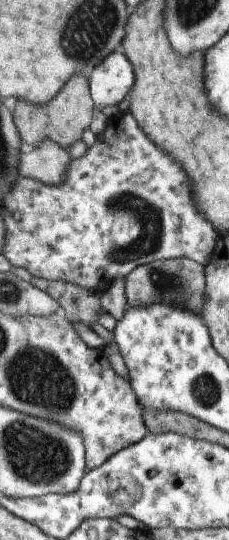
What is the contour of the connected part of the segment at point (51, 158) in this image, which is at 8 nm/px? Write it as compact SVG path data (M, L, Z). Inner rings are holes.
M45 137L36 147L21 150L18 173L54 185L66 175L70 160L67 149Z

